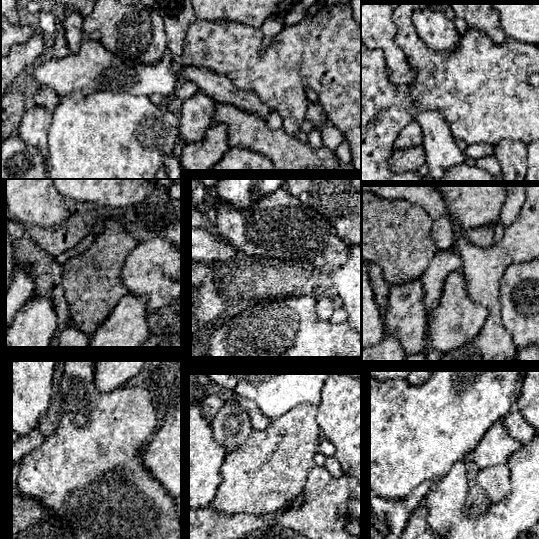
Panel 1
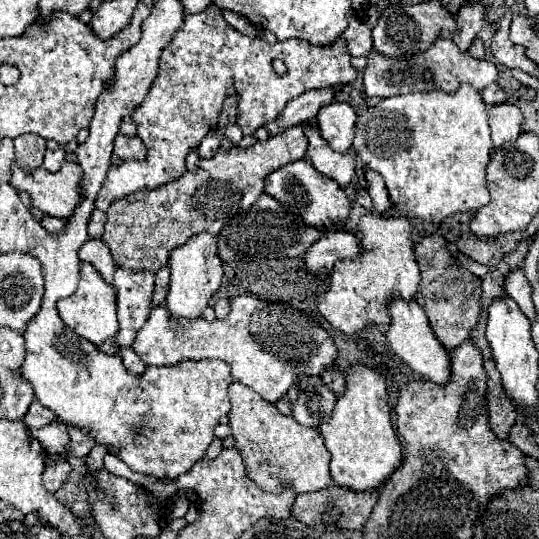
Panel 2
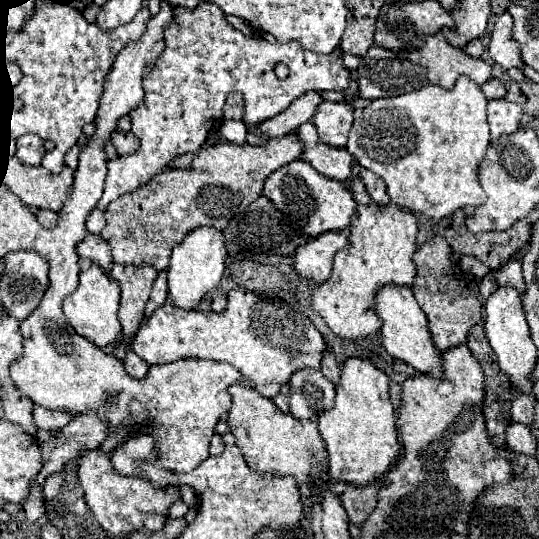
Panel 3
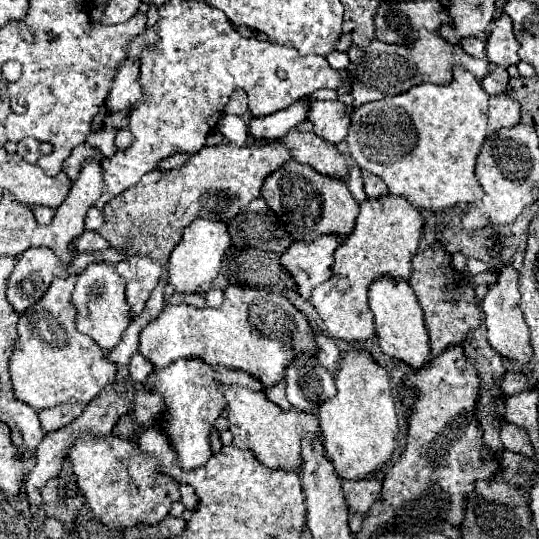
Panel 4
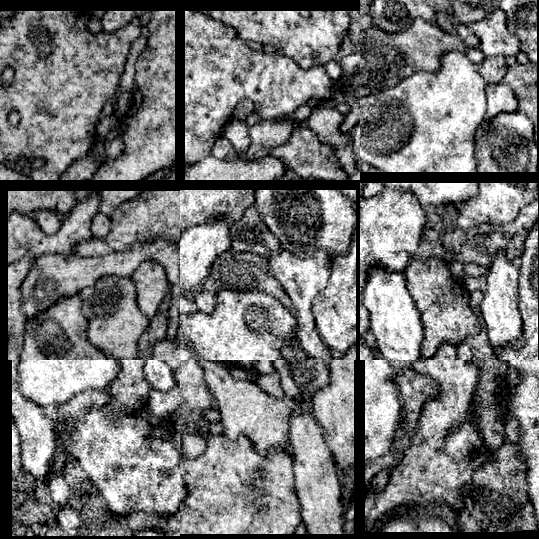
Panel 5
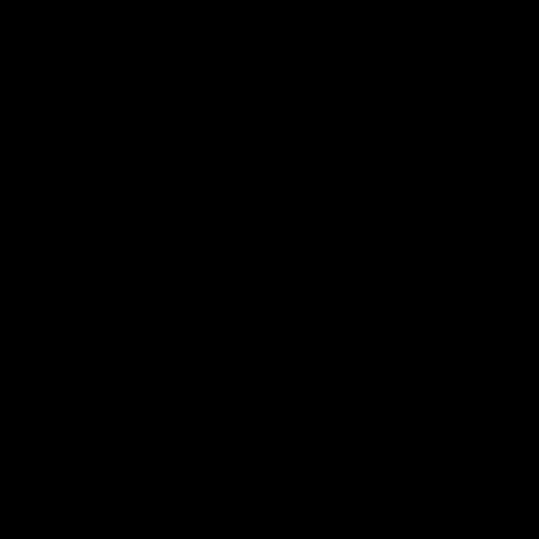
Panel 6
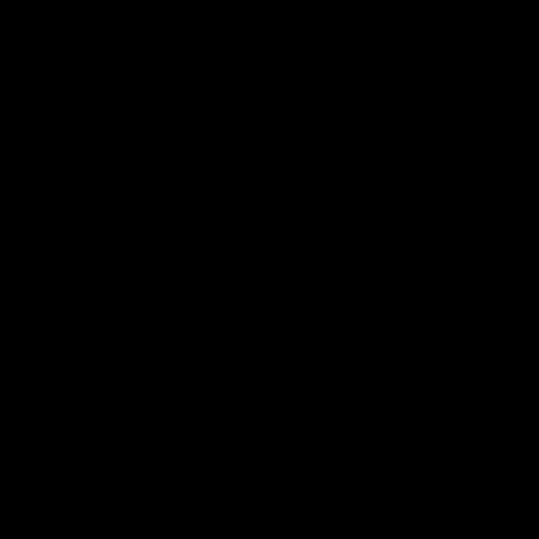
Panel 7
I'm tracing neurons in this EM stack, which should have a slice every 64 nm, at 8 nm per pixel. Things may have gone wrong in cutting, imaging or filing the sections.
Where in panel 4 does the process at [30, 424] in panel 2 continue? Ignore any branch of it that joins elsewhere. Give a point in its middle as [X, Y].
[66, 414]

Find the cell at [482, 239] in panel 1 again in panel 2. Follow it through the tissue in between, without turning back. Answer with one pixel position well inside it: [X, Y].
[54, 225]

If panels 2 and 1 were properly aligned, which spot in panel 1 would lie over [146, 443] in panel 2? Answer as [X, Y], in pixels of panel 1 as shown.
[403, 455]

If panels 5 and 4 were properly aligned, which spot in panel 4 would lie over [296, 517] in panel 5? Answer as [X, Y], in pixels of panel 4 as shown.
[302, 522]

